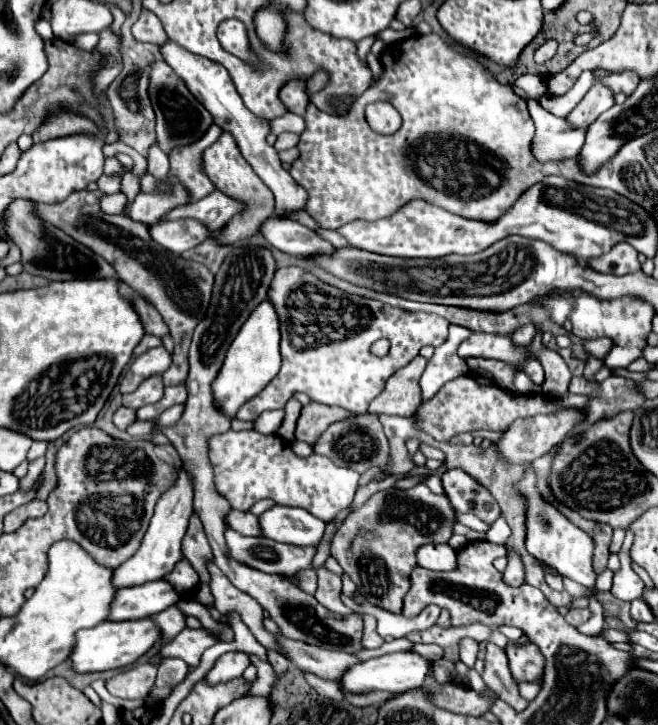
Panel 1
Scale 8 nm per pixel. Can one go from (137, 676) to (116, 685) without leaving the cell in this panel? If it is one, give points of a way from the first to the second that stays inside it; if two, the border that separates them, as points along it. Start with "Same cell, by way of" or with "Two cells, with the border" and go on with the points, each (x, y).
Same cell, by way of (127, 676)

